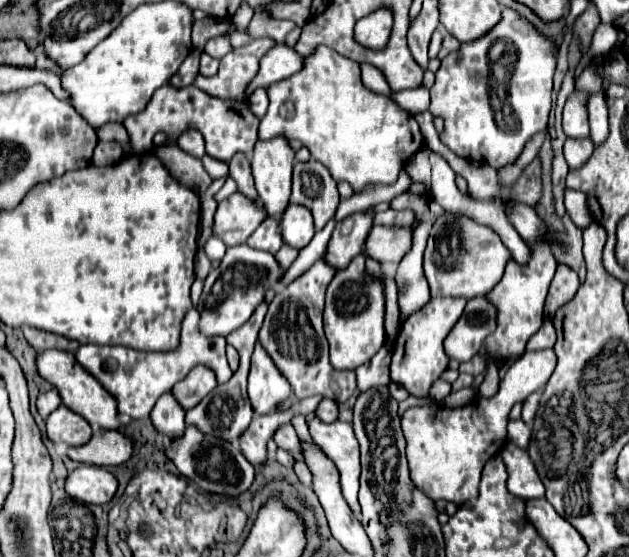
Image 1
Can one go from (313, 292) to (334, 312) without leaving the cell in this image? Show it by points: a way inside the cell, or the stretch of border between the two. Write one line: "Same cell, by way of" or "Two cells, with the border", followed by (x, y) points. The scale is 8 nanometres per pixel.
Two cells, with the border (338, 271), (326, 291), (326, 302), (323, 312), (324, 333), (328, 340), (331, 366), (339, 370), (355, 371)

